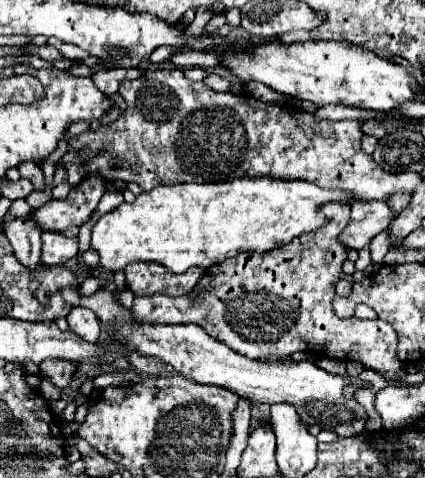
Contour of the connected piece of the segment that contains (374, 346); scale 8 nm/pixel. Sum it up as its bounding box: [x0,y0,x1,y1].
[132,204,406,376]

